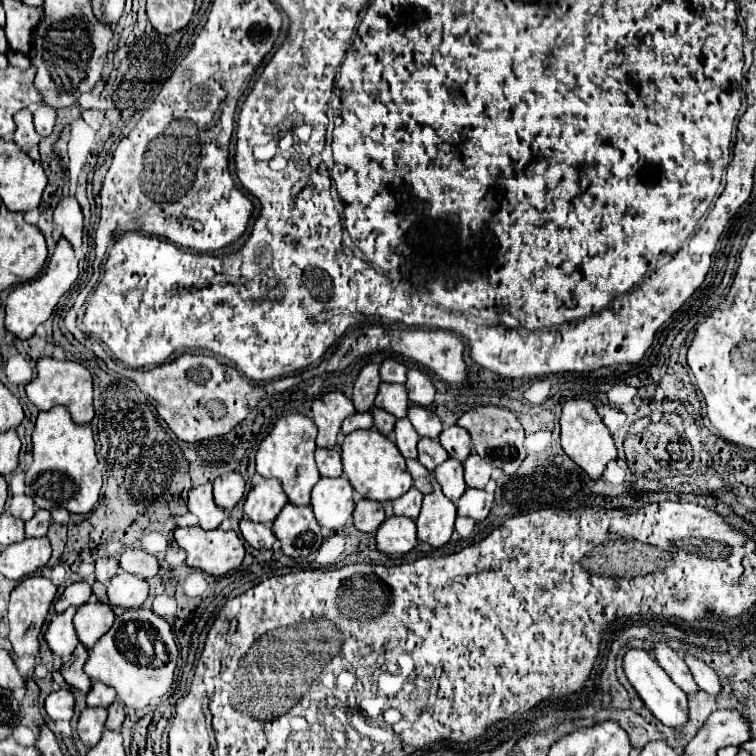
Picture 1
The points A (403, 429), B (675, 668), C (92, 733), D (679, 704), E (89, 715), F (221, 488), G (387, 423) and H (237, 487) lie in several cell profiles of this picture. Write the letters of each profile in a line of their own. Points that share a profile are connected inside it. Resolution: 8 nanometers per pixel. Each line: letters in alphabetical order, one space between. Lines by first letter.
A
B
C E
D
F H
G

